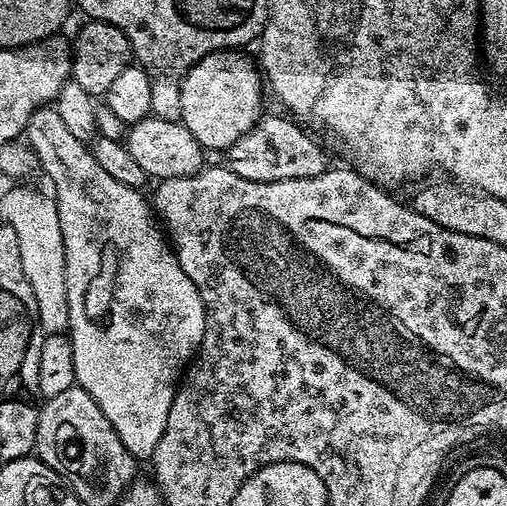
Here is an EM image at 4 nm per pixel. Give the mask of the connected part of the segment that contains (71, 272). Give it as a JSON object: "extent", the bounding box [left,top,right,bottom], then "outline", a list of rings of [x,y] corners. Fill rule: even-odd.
{"extent":[24,105,205,461],"outline":[[[42,105],[31,113],[31,121],[27,121],[24,138],[28,145],[33,148],[40,163],[40,170],[53,182],[52,194],[57,201],[57,212],[59,213],[59,229],[63,229],[63,245],[65,246],[65,272],[67,273],[67,305],[69,306],[69,329],[68,339],[74,351],[74,377],[76,386],[82,387],[86,393],[103,409],[103,417],[111,421],[119,441],[138,461],[148,460],[155,453],[155,445],[159,445],[159,437],[163,437],[163,429],[167,429],[167,413],[171,413],[171,401],[177,392],[177,384],[181,382],[185,374],[187,364],[196,355],[203,341],[205,332],[205,306],[203,297],[199,297],[199,289],[195,289],[195,281],[183,273],[183,265],[179,265],[177,255],[155,214],[150,200],[141,196],[142,192],[136,187],[128,187],[115,177],[110,177],[99,165],[99,161],[93,156],[90,144],[86,140],[72,135],[65,122],[59,118],[56,106]]]}

